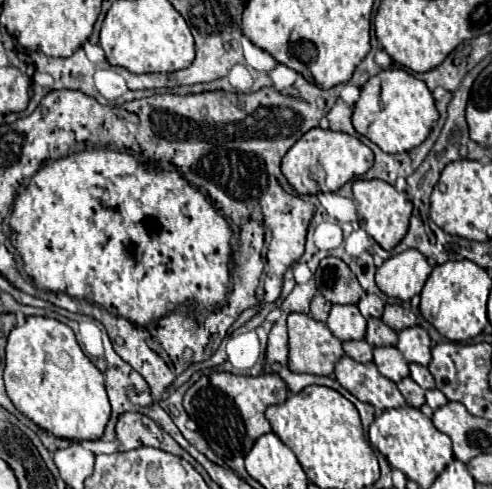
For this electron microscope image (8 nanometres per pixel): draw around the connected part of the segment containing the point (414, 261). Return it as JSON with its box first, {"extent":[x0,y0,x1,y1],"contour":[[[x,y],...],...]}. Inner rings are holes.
{"extent":[376,250,432,300],"contour":[[[404,250],[402,254],[390,256],[376,270],[378,288],[392,298],[410,300],[420,294],[426,278],[430,276],[432,266],[418,250]]]}

